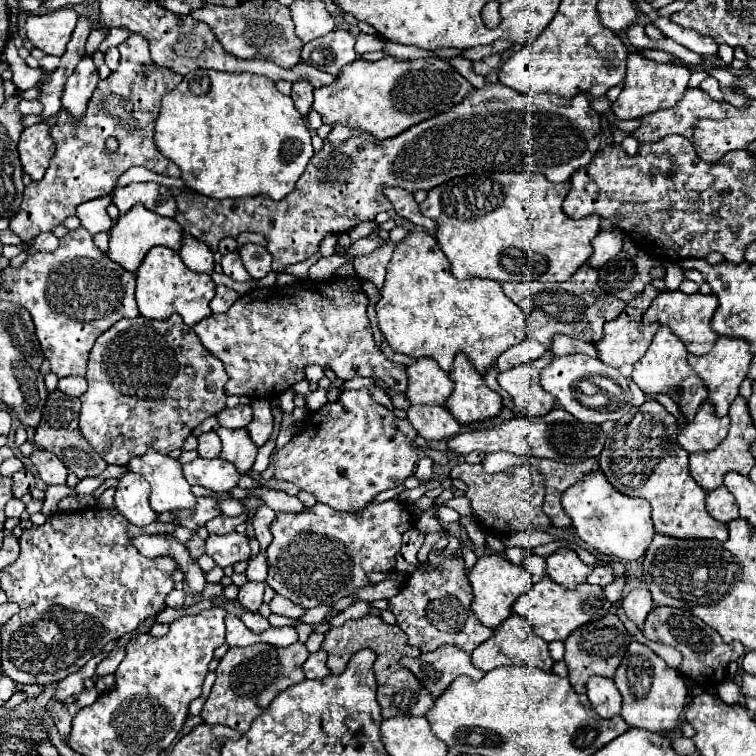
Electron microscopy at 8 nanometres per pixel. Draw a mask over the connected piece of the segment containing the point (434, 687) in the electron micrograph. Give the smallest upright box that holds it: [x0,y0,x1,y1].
[400,645,484,699]

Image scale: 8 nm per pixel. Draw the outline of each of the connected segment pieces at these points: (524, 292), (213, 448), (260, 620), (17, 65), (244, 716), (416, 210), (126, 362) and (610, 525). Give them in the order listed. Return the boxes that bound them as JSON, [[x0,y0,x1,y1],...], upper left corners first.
[[502,265,626,349],[198,433,222,459],[240,611,270,633],[4,49,46,91],[200,643,308,733],[384,187,436,233],[80,315,228,465],[562,469,654,561]]

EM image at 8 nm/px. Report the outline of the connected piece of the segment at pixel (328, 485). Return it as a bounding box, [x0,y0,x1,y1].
[272,389,418,511]

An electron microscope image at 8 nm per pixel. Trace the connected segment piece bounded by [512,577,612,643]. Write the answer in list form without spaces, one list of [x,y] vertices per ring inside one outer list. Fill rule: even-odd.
[[[542,577],[540,581],[532,583],[528,593],[516,599],[516,603],[512,605],[512,611],[526,617],[532,623],[534,633],[550,643],[554,639],[564,641],[576,627],[590,623],[594,619],[600,619],[602,615],[610,611],[610,607],[612,605],[606,601],[604,591],[598,585],[582,583],[576,589],[566,589],[566,587],[558,587],[558,583],[554,583],[552,579]]]

